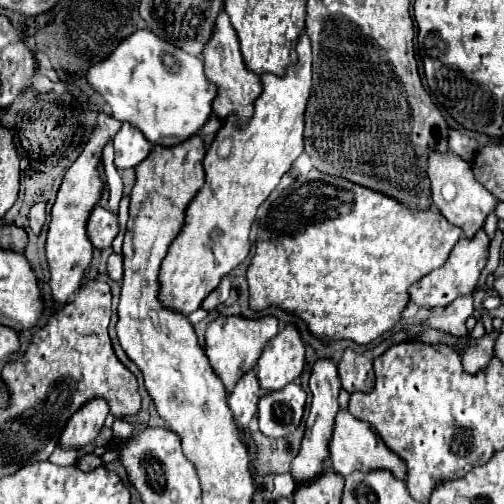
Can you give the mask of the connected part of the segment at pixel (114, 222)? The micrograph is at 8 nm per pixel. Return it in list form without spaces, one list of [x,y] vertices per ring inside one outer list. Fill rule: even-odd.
[[[96,206],[88,218],[88,238],[90,238],[92,246],[98,250],[110,248],[118,230],[120,230],[118,216],[102,206]]]

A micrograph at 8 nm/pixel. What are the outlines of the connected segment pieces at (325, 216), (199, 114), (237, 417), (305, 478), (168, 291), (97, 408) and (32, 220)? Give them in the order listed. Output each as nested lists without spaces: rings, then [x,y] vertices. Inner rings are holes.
[[[310,170],[292,186],[276,190],[258,214],[256,250],[246,270],[250,308],[256,312],[266,308],[292,312],[302,318],[308,332],[324,344],[336,340],[370,344],[400,322],[400,314],[408,304],[408,286],[438,268],[460,234],[460,228],[450,224],[436,210],[408,210],[380,192]]]
[[[150,30],[134,32],[110,58],[92,66],[88,70],[88,82],[104,96],[112,116],[120,122],[128,122],[122,124],[114,136],[114,164],[118,170],[136,168],[136,164],[150,154],[150,144],[172,148],[198,134],[212,116],[216,96],[214,84],[204,76],[202,60],[170,46]]]
[[[254,372],[244,374],[242,380],[238,380],[238,384],[234,386],[234,390],[228,394],[228,408],[232,410],[234,422],[240,432],[244,432],[248,428],[248,422],[254,418],[260,394],[262,392]]]
[[[318,360],[314,364],[312,376],[310,376],[310,392],[312,392],[312,408],[306,420],[306,430],[304,430],[304,438],[300,444],[300,452],[292,460],[292,468],[290,468],[290,474],[296,486],[310,484],[312,480],[320,478],[328,468],[328,456],[330,456],[328,444],[334,432],[334,420],[338,414],[338,392],[340,392],[340,378],[336,372],[336,364],[332,360]]]
[[[306,32],[296,50],[298,64],[290,66],[284,78],[260,76],[264,90],[254,104],[254,116],[242,128],[234,122],[222,126],[204,156],[204,186],[190,202],[186,224],[170,244],[160,270],[162,298],[182,314],[198,310],[202,300],[220,284],[222,276],[248,256],[248,234],[258,206],[280,184],[280,178],[304,150],[304,110],[312,88],[312,50]],[[224,142],[230,142],[226,154],[222,154]]]
[[[102,398],[90,400],[66,424],[60,436],[60,448],[78,450],[92,444],[108,416],[108,404]]]
[[[39,202],[30,208],[29,225],[34,234],[40,234],[46,222],[46,203]]]

